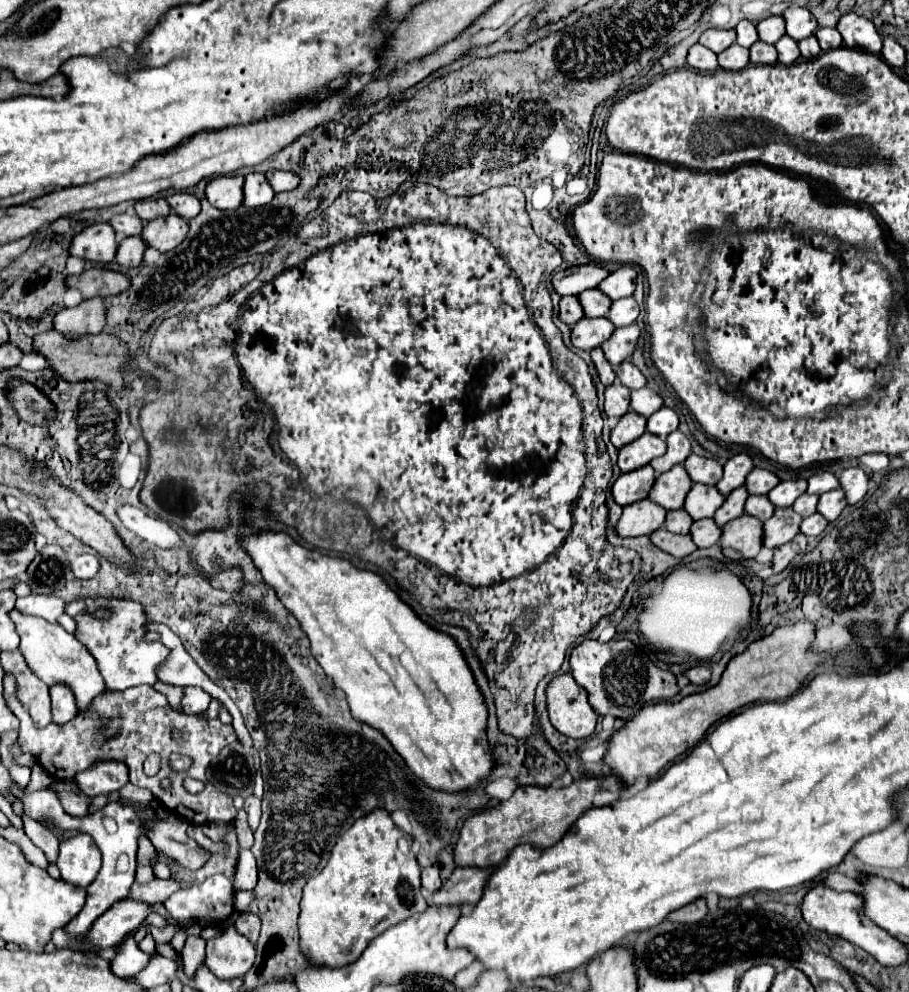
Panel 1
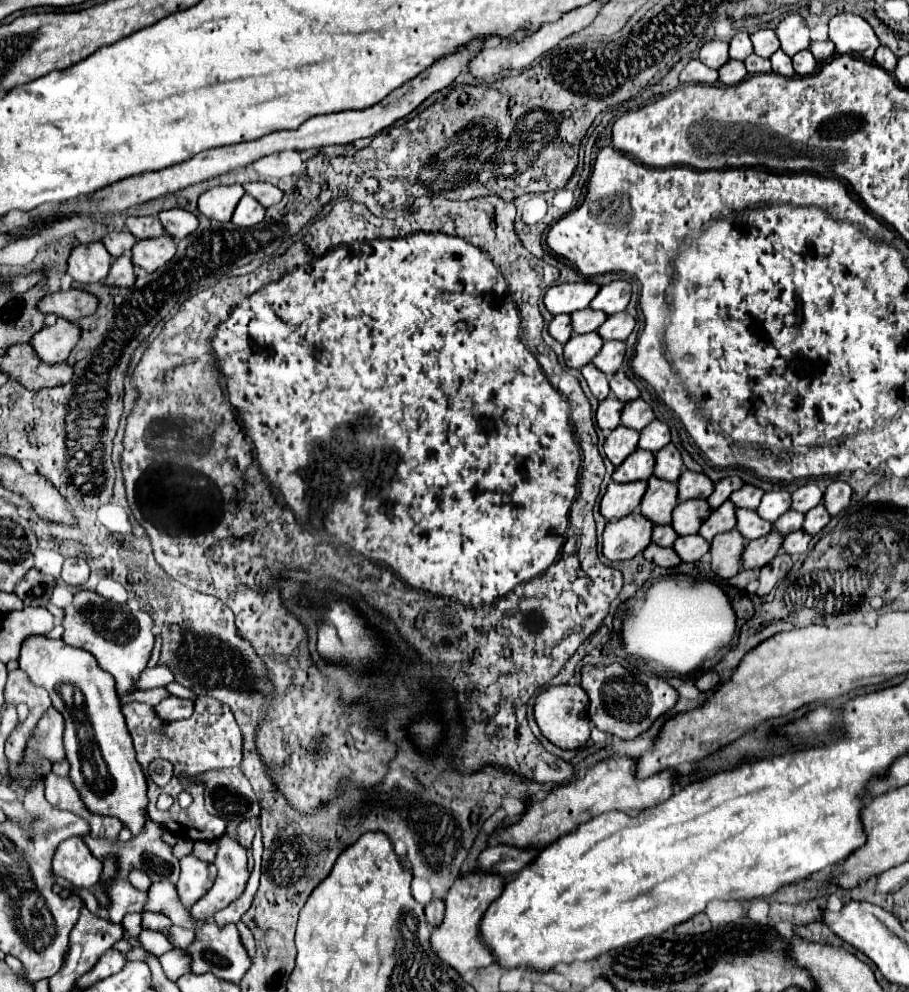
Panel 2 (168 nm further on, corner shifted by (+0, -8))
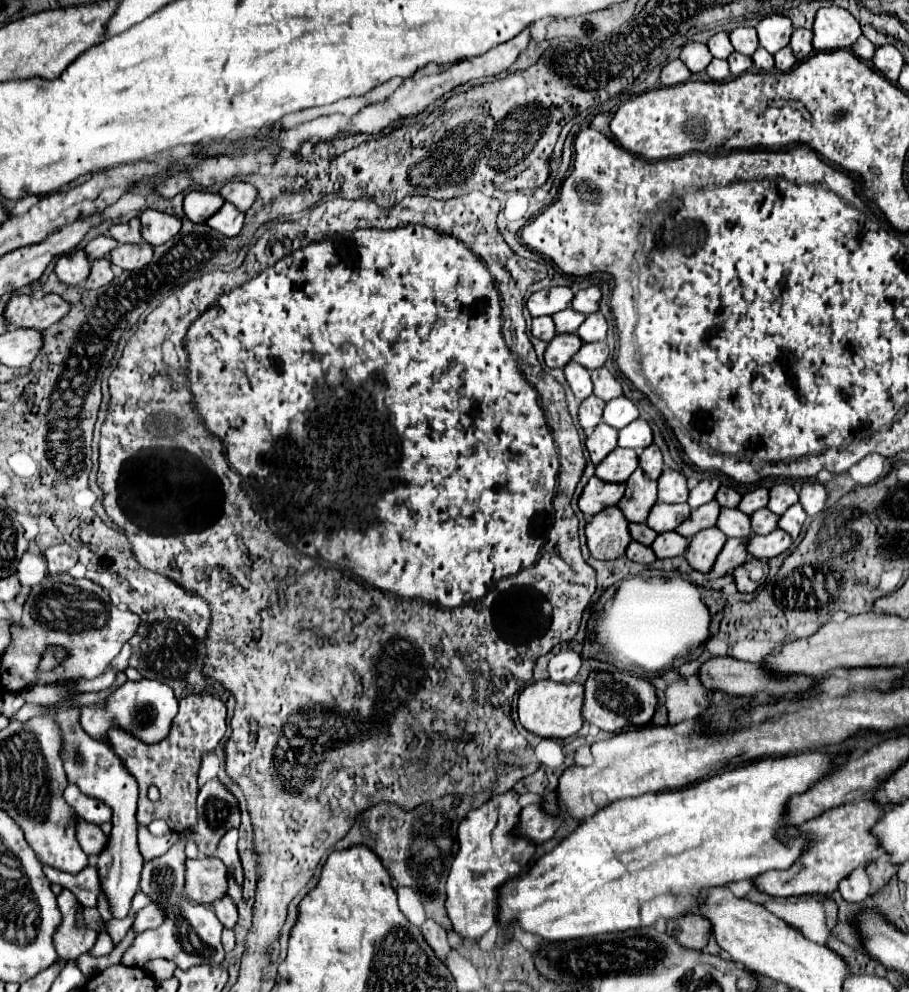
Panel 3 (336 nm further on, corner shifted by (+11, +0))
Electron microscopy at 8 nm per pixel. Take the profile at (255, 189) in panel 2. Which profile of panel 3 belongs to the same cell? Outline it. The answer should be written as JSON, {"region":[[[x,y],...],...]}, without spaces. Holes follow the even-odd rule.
{"region":[[[231,180],[231,182],[227,182],[225,186],[221,186],[219,196],[221,196],[225,202],[233,204],[239,212],[247,212],[247,210],[251,208],[251,204],[255,202],[257,192],[255,192],[255,188],[253,188],[251,184],[247,184],[247,182]]]}

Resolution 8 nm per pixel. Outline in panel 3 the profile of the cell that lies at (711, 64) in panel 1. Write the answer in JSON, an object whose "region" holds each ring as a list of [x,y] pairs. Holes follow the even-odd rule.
{"region":[[[673,60],[669,62],[663,70],[661,70],[661,76],[659,76],[659,82],[663,86],[673,86],[673,84],[681,84],[681,82],[687,82],[691,78],[689,70],[685,70],[685,64],[679,62],[679,60]]]}

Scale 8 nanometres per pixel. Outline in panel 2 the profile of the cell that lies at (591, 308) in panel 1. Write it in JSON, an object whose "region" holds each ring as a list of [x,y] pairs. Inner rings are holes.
{"region":[[[584,308],[584,310],[576,310],[572,314],[572,328],[576,334],[586,334],[586,332],[596,332],[604,320],[608,316],[602,310],[594,310],[594,308]]]}

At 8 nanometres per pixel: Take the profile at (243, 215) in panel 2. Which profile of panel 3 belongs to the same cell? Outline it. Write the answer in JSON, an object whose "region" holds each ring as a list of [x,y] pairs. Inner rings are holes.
{"region":[[[223,204],[219,208],[219,212],[215,212],[205,224],[211,230],[217,230],[217,232],[221,232],[227,238],[235,238],[241,232],[243,218],[245,218],[245,214],[237,214],[237,210],[233,210],[233,206]]]}

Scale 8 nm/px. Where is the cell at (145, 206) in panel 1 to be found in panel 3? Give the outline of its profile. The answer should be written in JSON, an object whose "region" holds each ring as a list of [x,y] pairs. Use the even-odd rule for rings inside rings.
{"region":[[[133,218],[127,224],[113,224],[109,228],[109,236],[113,240],[117,240],[119,244],[139,244],[139,242],[143,242],[139,218]]]}

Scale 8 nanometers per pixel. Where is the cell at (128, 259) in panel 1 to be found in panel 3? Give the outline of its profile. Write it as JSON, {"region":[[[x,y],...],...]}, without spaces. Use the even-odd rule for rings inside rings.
{"region":[[[101,258],[97,262],[91,264],[91,274],[85,280],[85,288],[101,288],[105,284],[109,284],[113,280],[113,272],[111,272],[111,262],[107,258]]]}

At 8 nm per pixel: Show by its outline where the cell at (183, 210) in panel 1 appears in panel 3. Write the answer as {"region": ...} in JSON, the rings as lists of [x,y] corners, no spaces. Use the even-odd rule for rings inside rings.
{"region":[[[157,210],[141,212],[139,220],[141,220],[141,236],[151,246],[165,244],[181,228],[181,220],[177,216],[165,214],[165,212],[157,212]]]}

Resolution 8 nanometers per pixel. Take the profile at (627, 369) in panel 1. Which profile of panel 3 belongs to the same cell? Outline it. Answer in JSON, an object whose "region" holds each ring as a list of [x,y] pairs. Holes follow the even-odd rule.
{"region":[[[603,366],[591,372],[591,380],[593,380],[593,394],[605,402],[619,398],[621,396],[621,384],[613,378],[613,374]]]}

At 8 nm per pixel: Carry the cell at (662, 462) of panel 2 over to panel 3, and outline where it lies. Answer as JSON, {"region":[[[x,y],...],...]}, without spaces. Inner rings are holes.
{"region":[[[651,444],[651,446],[645,448],[645,450],[641,450],[641,452],[639,452],[639,466],[641,466],[641,470],[645,472],[645,476],[647,476],[649,480],[657,480],[659,474],[661,474],[661,470],[663,470],[661,450],[659,450],[655,444]]]}

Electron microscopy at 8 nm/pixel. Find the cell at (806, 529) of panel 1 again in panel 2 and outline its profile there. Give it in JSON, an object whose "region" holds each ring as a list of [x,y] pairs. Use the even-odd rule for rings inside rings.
{"region":[[[798,530],[798,532],[792,532],[784,538],[784,552],[788,554],[804,554],[808,550],[808,544],[810,544],[812,536],[804,530]]]}

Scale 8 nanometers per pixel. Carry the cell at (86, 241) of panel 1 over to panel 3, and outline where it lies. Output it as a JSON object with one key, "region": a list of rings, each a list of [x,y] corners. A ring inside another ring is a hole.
{"region":[[[83,250],[65,254],[55,264],[55,274],[57,274],[59,282],[69,284],[69,286],[83,284],[85,278],[89,276],[89,270],[91,270],[91,262],[85,258]]]}

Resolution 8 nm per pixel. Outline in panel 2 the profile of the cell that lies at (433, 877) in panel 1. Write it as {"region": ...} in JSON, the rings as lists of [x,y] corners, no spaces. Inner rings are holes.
{"region":[[[434,896],[426,904],[426,920],[430,922],[430,926],[438,926],[442,922],[442,916],[444,916],[444,902]]]}

